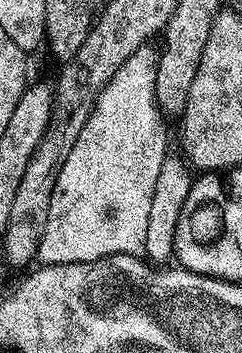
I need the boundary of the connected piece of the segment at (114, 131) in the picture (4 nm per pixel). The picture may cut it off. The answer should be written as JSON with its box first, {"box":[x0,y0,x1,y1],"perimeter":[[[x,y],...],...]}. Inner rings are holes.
{"box":[38,44,168,265],"perimeter":[[[150,44],[142,45],[109,79],[109,83],[101,91],[85,127],[81,127],[81,135],[77,135],[77,143],[73,143],[73,151],[69,151],[69,159],[61,167],[57,175],[57,183],[53,187],[53,199],[49,203],[49,223],[45,223],[45,235],[39,244],[38,260],[43,265],[89,265],[94,261],[106,261],[108,259],[131,259],[134,253],[143,253],[145,247],[145,230],[149,227],[149,206],[153,204],[153,187],[157,187],[157,175],[161,172],[161,163],[168,160],[167,141],[163,138],[163,125],[161,114],[155,103],[155,80],[157,79],[158,52]]]}

